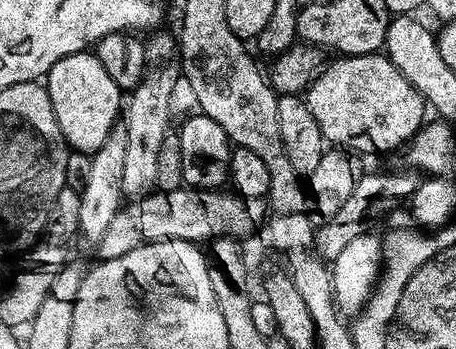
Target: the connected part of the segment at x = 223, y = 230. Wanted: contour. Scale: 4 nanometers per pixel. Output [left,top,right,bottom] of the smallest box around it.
[98,187,265,260]

